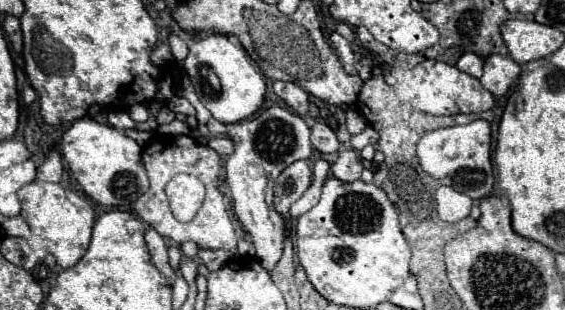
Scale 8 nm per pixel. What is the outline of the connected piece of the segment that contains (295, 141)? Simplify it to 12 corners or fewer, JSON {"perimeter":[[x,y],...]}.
{"perimeter":[[266,108],[252,120],[209,120],[234,152],[226,182],[234,214],[270,270],[284,220],[272,186],[312,156],[300,114]]}

